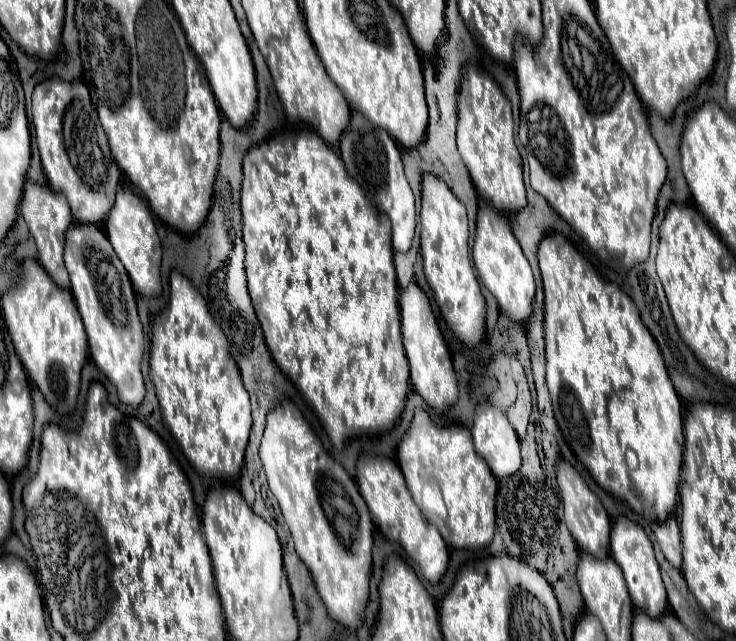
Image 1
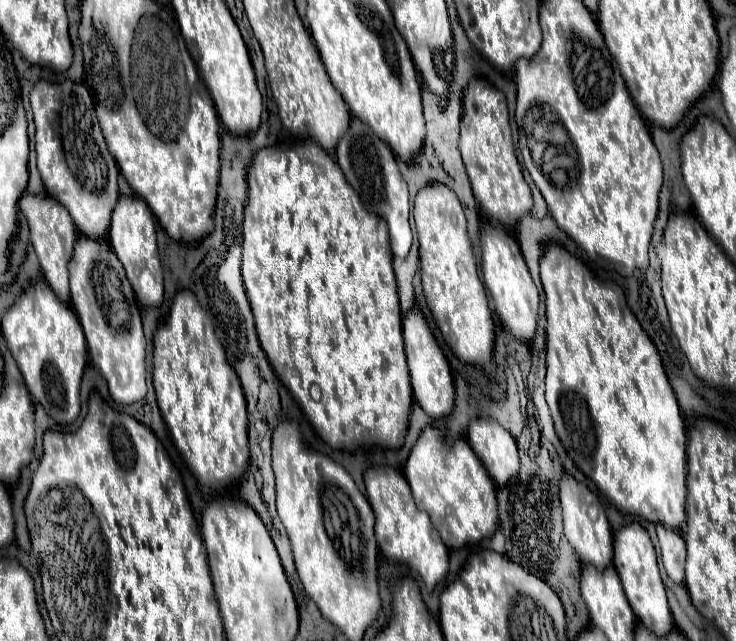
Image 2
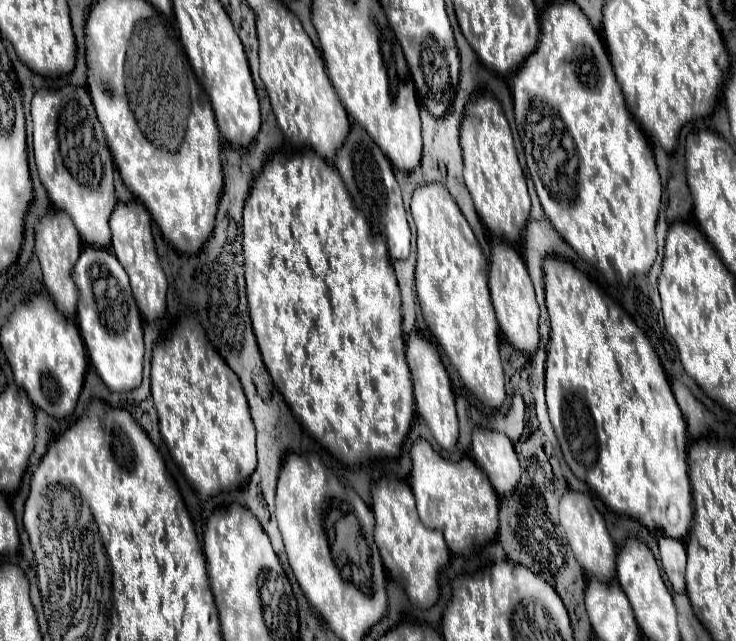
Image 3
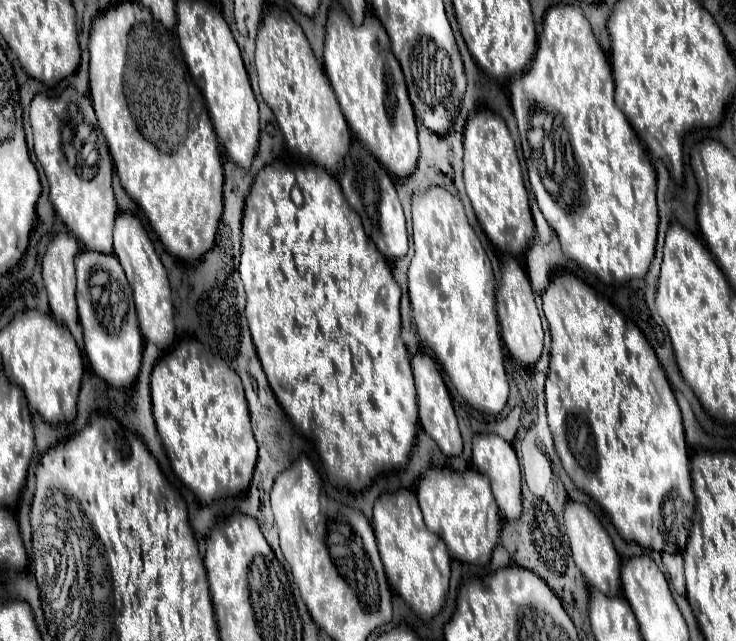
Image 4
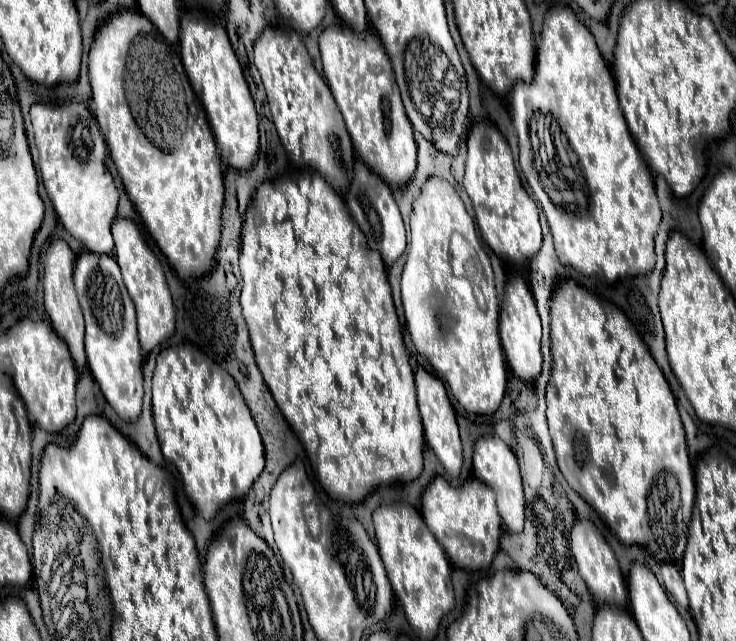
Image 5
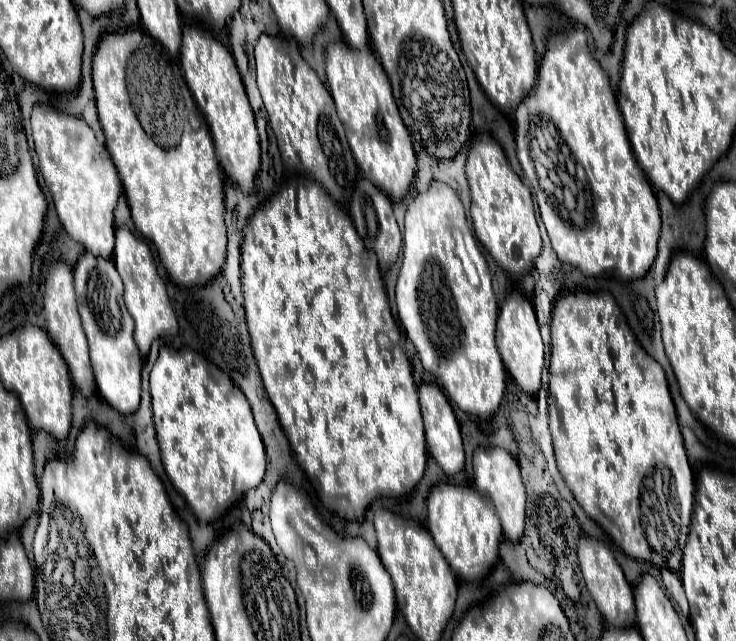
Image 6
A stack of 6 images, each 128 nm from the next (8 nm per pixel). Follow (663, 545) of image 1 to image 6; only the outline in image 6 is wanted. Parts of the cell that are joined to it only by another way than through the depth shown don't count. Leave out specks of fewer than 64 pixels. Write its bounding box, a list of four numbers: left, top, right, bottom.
[662,570,688,616]

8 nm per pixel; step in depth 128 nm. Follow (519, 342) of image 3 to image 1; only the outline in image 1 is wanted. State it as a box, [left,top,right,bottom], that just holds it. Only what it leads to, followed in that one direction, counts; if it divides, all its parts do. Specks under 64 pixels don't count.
[472,202,534,324]

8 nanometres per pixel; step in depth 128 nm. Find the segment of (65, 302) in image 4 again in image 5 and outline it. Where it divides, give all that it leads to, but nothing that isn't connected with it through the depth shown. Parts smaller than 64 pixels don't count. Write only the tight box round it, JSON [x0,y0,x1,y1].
[44,240,86,372]

